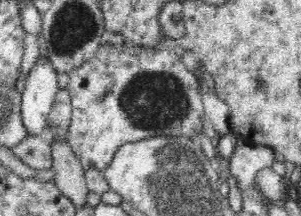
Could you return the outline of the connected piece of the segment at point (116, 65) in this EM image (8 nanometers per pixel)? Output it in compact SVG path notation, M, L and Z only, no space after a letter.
M135 43L99 45L93 58L68 75L66 88L72 102L72 113L67 140L85 171L91 169L103 172L111 165L117 150L126 143L162 135L185 136L196 140L195 137L202 132L201 118L205 118L206 114L203 109L203 93L199 89L199 78L195 71L185 67L175 50L161 47L147 49Z

